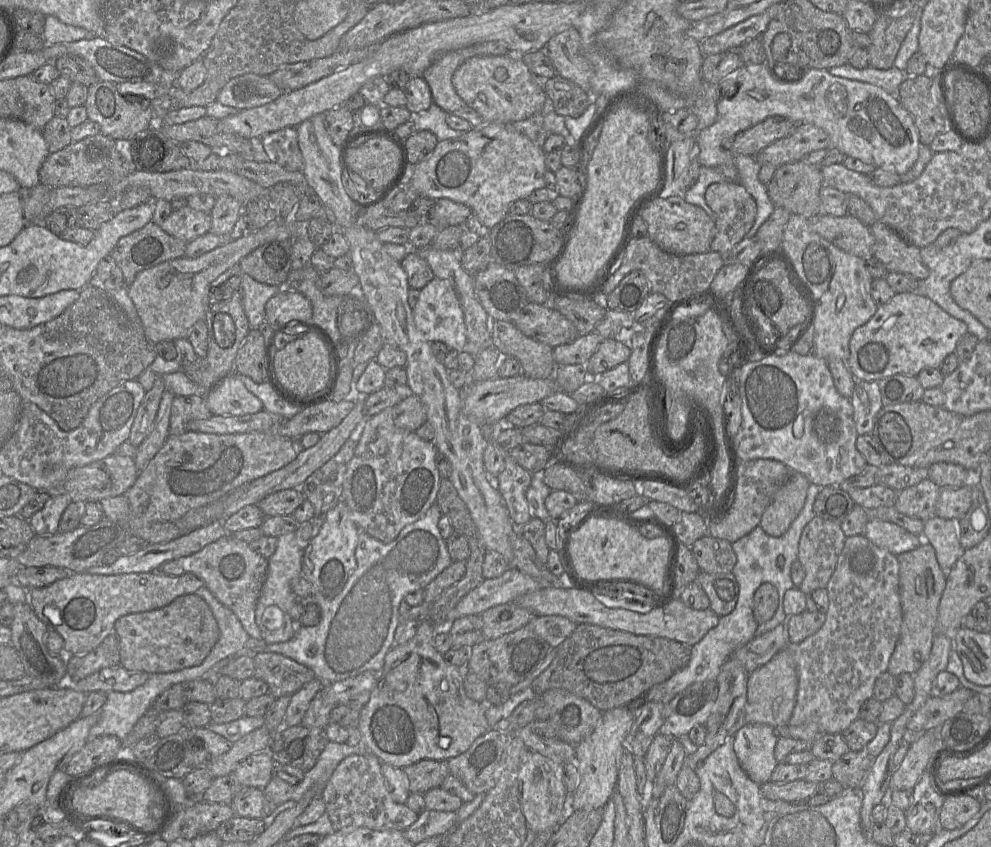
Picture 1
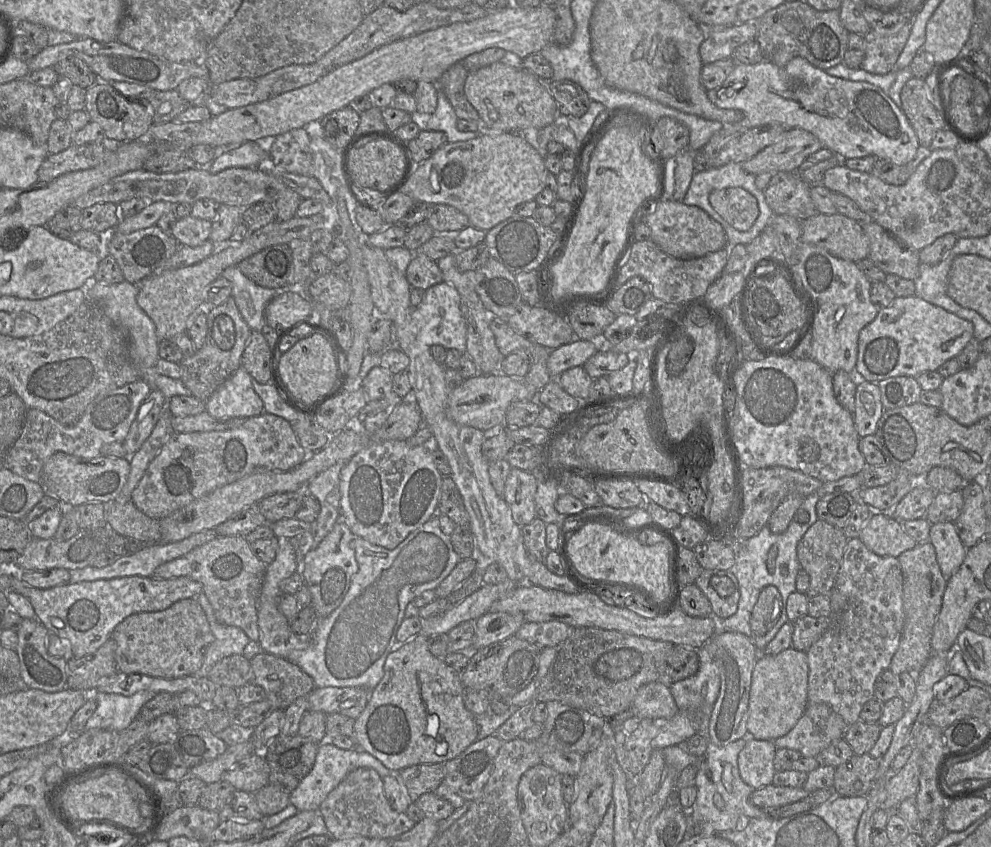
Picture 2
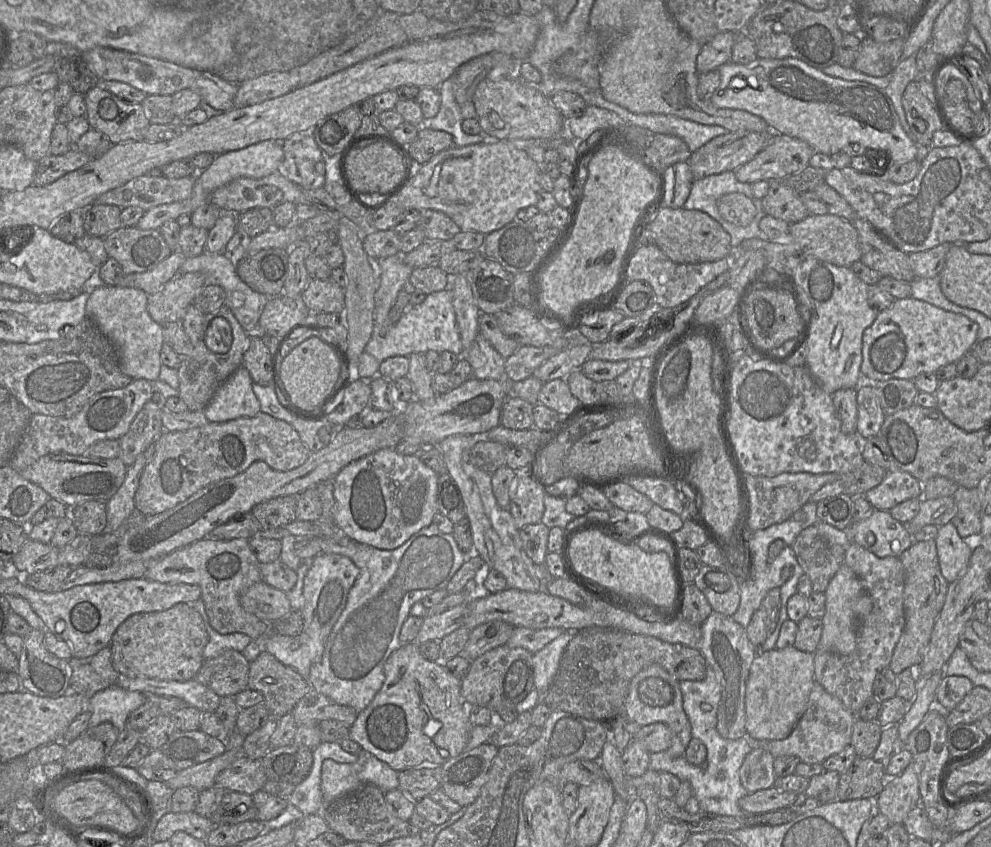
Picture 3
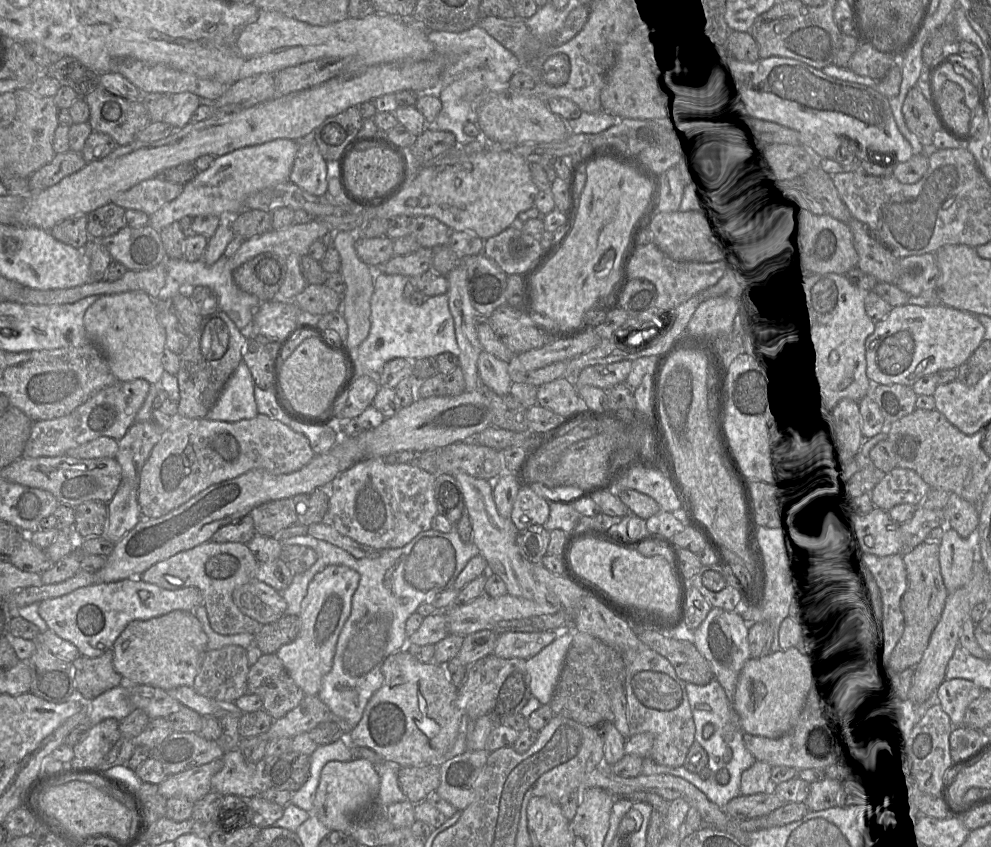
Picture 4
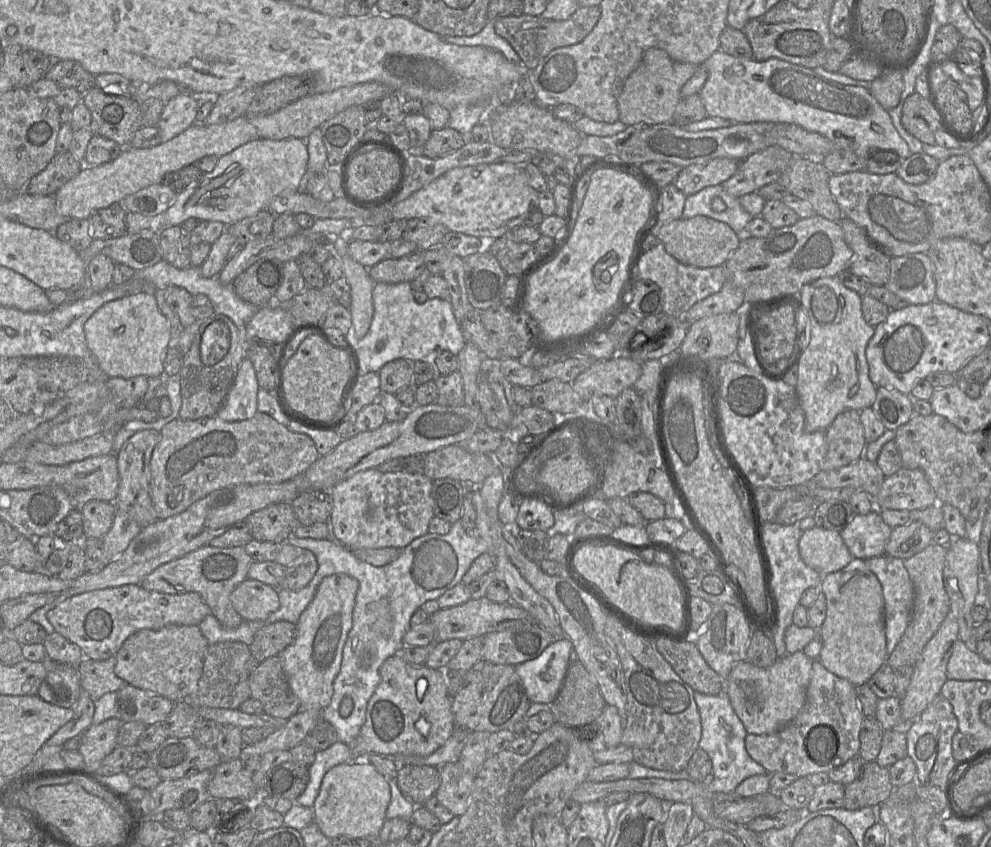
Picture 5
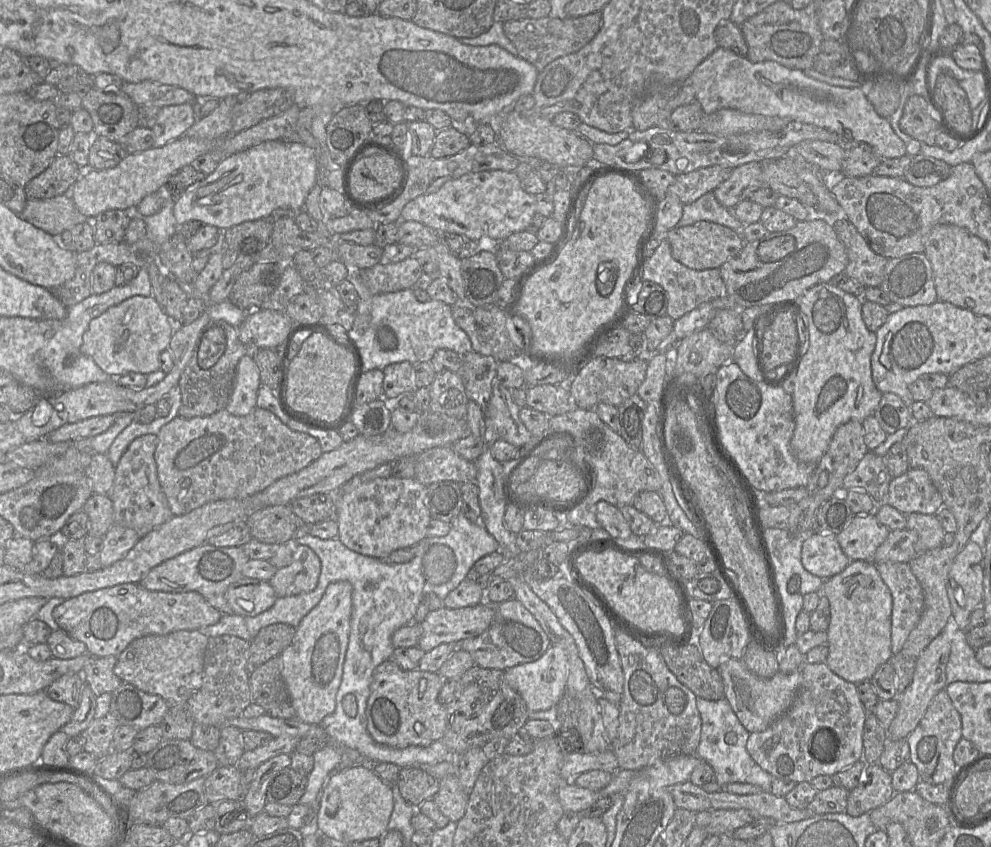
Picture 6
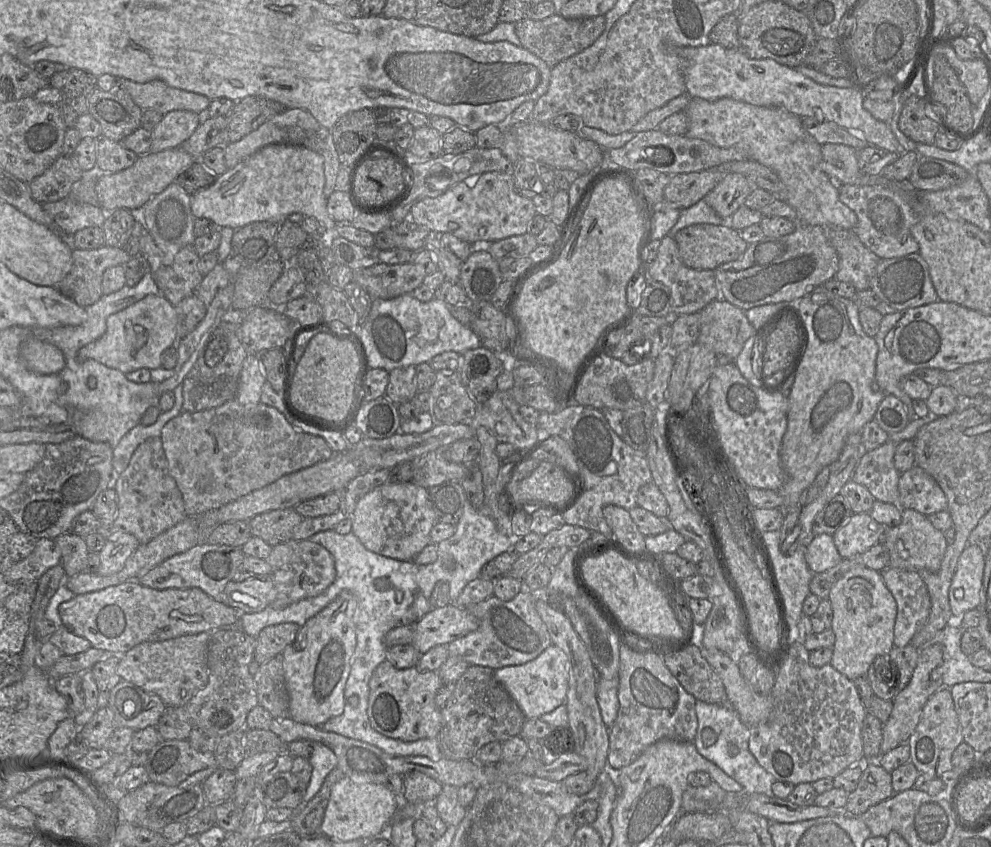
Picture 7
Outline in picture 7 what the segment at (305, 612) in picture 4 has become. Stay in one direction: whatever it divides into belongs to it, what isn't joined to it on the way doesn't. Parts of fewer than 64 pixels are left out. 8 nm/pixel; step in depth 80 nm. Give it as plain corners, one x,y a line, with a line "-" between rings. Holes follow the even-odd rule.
342,591
299,628
294,640
283,650
281,657
289,694
290,718
293,720
321,727
330,718
343,713
346,703
344,688
356,647
353,622
356,607
355,595

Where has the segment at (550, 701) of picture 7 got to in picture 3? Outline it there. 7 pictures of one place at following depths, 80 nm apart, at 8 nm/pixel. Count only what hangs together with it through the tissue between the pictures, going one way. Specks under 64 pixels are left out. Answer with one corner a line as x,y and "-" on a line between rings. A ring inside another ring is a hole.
564,631
540,651
533,654
534,688
538,692
538,703
543,703
547,690
559,668
561,656
572,637
572,631

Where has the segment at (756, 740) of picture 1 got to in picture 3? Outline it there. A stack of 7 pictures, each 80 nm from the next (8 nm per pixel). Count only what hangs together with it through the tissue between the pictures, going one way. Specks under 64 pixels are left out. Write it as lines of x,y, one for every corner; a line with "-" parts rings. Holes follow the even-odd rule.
754,747
745,757
739,772
741,784
748,793
773,787
776,779
774,759
771,753
760,747

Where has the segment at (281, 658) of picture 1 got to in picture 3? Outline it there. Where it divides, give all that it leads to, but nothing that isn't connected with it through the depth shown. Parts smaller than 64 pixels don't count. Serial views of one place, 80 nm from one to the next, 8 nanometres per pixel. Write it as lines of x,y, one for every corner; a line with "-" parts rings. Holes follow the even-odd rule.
262,651
250,663
248,688
258,691
263,695
264,704
268,708
271,717
277,719
292,712
298,701
312,689
309,681
303,678
295,669
284,665
266,651

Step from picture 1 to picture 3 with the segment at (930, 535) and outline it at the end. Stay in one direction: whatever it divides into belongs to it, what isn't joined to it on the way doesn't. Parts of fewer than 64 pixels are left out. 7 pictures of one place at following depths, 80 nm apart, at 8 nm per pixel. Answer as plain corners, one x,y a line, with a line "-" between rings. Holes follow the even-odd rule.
951,522
938,527
934,541
940,572
948,583
954,582
968,567
974,542
962,539

